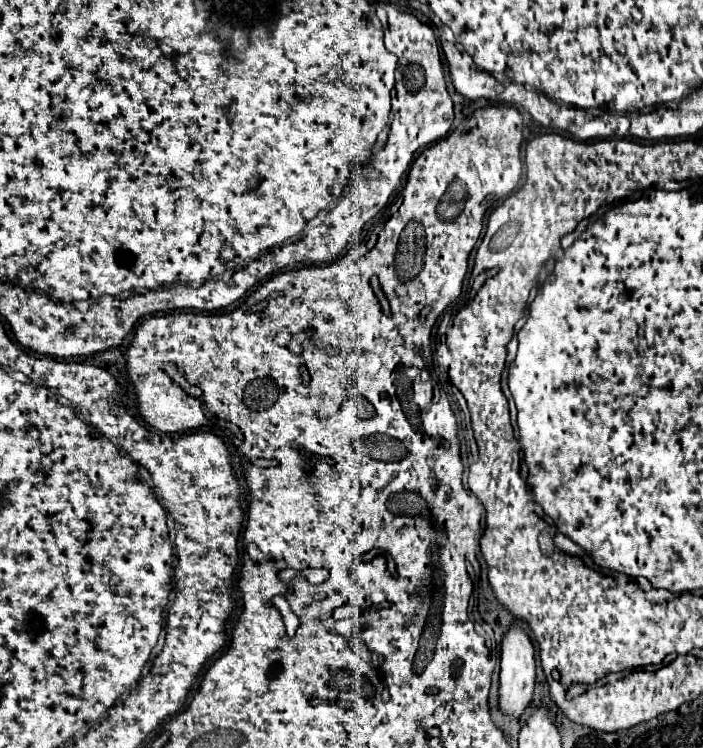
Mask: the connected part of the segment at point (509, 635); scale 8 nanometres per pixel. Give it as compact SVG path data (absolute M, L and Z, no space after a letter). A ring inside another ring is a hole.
M512 625L502 637L502 653L500 653L500 709L502 713L520 717L532 701L536 679L536 661L534 647L524 629Z

